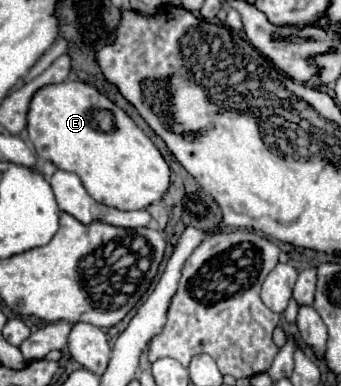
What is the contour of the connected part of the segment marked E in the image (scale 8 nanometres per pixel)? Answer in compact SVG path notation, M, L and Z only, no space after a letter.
M78 80L60 84L48 84L34 92L28 108L28 138L40 158L50 160L56 168L76 172L86 192L100 204L120 210L140 210L152 202L162 200L162 194L170 184L170 168L154 142L134 124L134 120L116 106L108 96L98 92L94 86Z

